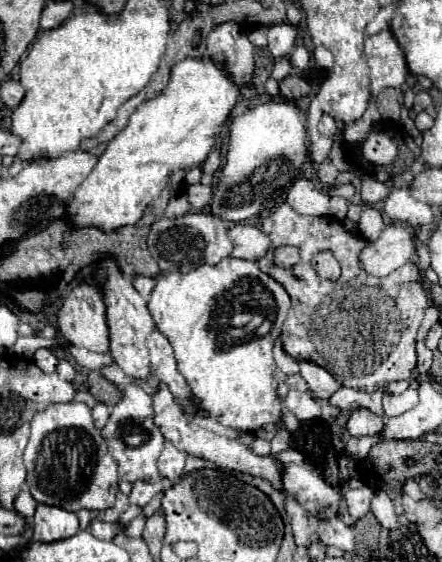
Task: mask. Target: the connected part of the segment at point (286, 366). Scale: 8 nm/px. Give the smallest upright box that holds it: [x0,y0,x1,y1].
[273,342,299,376]

